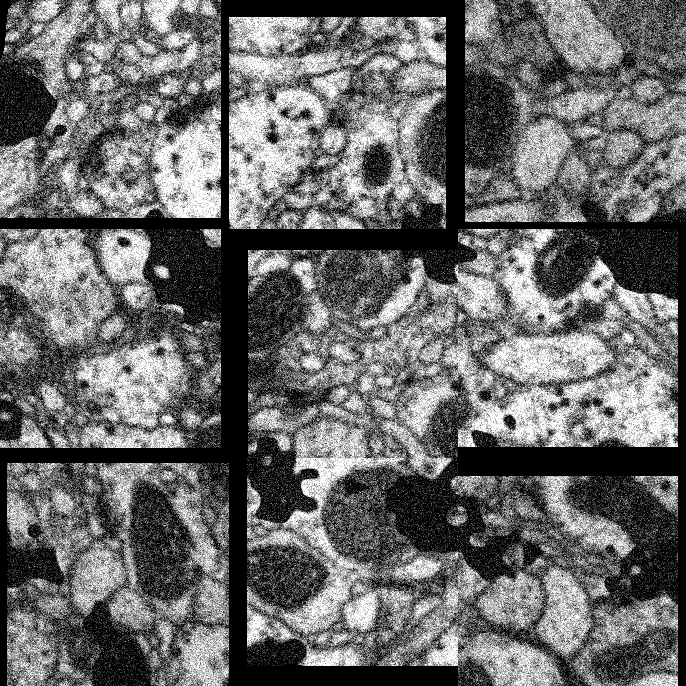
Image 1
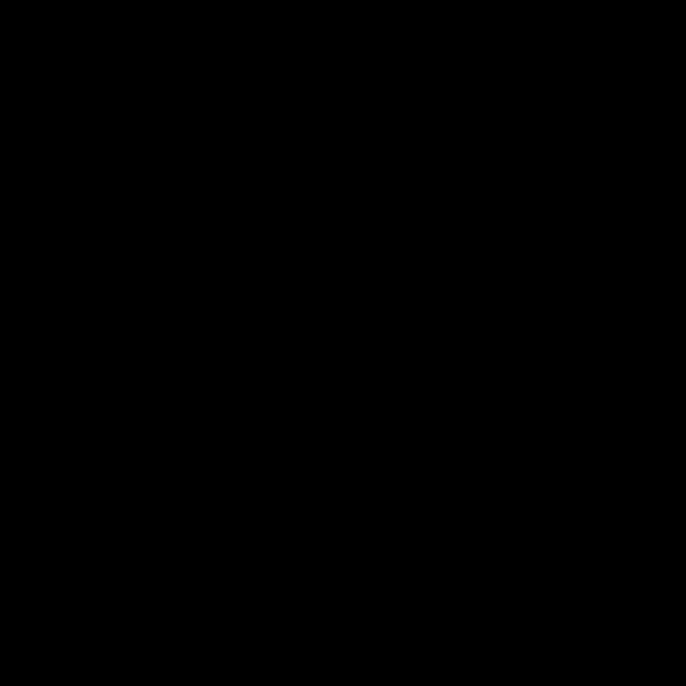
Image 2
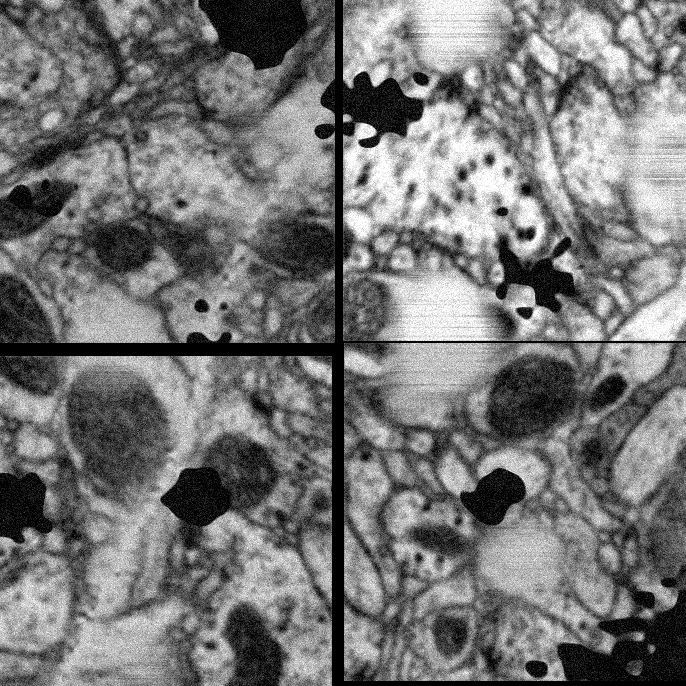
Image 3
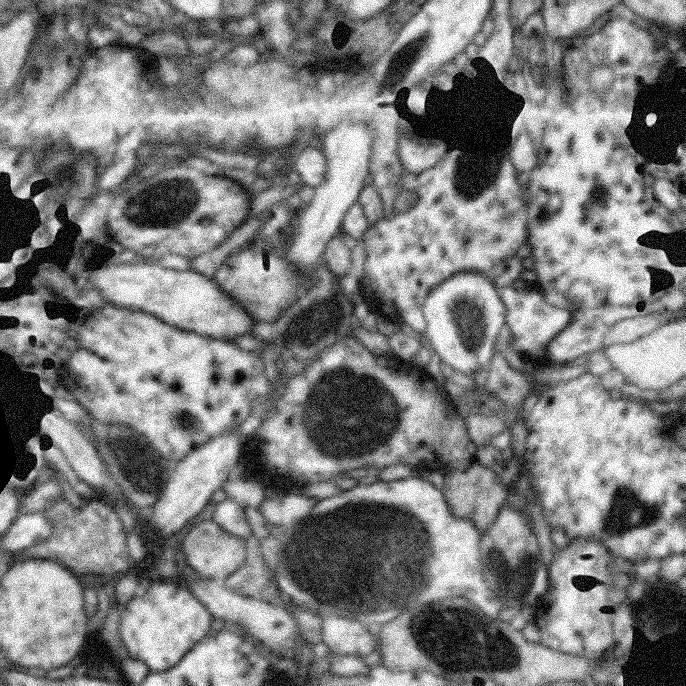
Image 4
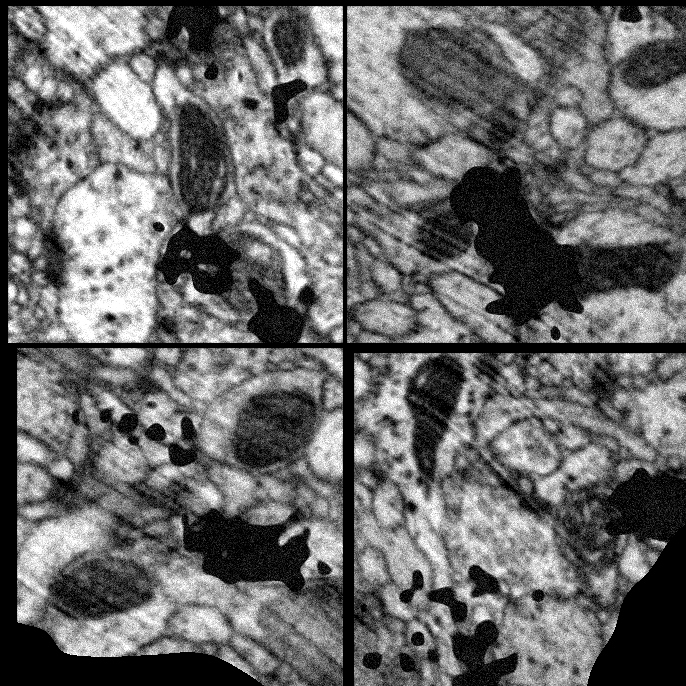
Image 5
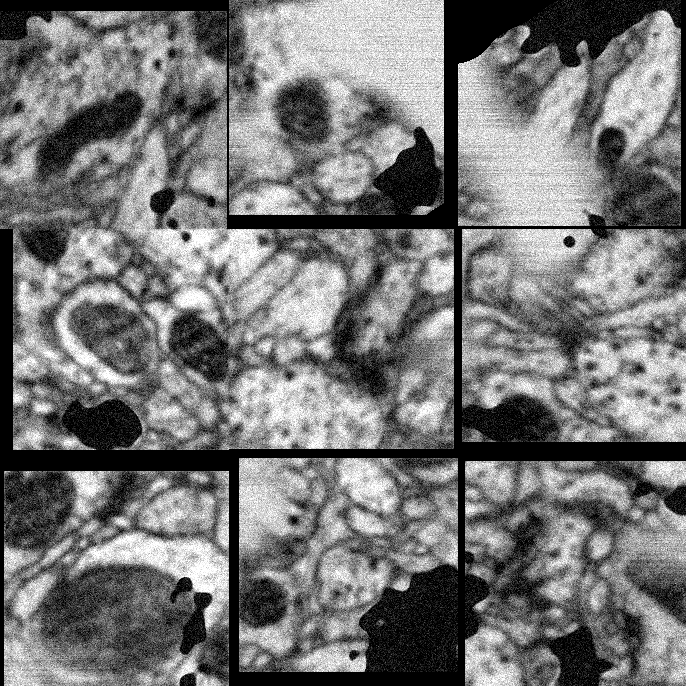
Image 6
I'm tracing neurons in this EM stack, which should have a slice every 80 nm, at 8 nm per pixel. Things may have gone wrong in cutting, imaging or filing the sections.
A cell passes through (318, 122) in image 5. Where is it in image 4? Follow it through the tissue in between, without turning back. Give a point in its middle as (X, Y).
(477, 495)

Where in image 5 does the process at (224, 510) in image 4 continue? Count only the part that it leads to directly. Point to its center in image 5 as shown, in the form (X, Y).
(568, 124)

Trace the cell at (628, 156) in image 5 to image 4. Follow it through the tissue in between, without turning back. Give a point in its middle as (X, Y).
(212, 552)

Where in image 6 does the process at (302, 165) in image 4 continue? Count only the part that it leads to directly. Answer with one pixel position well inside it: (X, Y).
(360, 522)

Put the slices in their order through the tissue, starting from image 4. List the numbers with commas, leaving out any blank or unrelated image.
4, 6, 3, 1, 5

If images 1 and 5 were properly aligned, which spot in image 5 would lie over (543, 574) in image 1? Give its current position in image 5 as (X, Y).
(610, 173)

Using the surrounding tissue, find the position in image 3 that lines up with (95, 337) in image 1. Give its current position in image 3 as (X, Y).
(208, 128)

